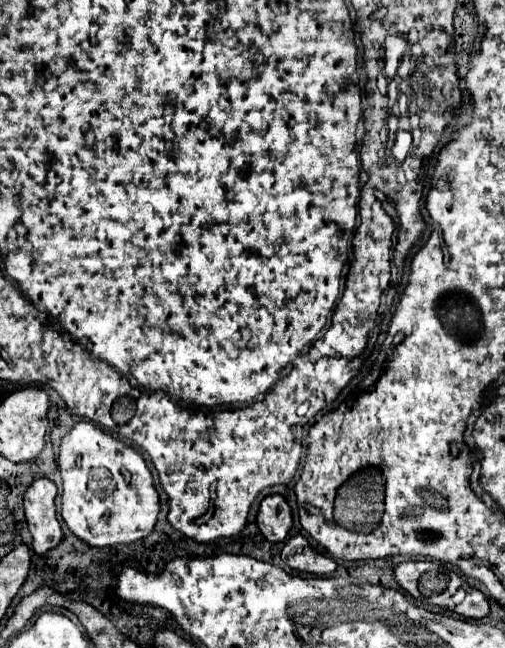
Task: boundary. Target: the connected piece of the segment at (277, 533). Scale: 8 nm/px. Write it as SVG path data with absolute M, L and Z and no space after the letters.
M267 495L257 513L257 525L267 541L283 541L291 531L291 507L283 495Z

